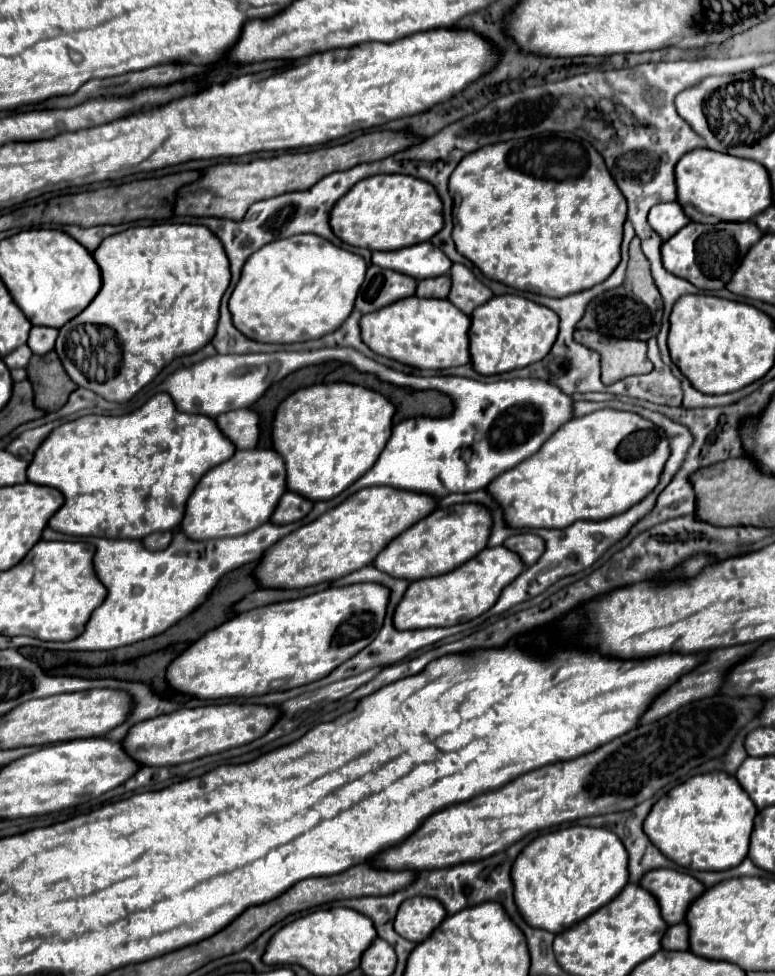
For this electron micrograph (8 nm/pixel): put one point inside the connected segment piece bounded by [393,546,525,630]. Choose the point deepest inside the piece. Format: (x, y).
(459, 596)

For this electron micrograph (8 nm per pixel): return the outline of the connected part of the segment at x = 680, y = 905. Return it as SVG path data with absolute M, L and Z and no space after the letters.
M669 868L645 874L639 884L657 898L667 924L685 922L689 906L705 892L705 886L699 880Z

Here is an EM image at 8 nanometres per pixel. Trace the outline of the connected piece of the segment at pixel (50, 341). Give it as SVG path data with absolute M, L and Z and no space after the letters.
M35 326L29 332L27 346L33 350L33 354L47 354L53 350L57 340L57 330L55 328L45 328L45 326Z

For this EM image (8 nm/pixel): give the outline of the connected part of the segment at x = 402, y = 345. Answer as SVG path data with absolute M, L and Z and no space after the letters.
M409 296L393 302L391 306L365 314L361 320L361 336L365 344L377 354L397 360L401 364L427 370L443 370L467 364L471 360L467 334L471 318L457 310L457 306L453 306L449 300Z

